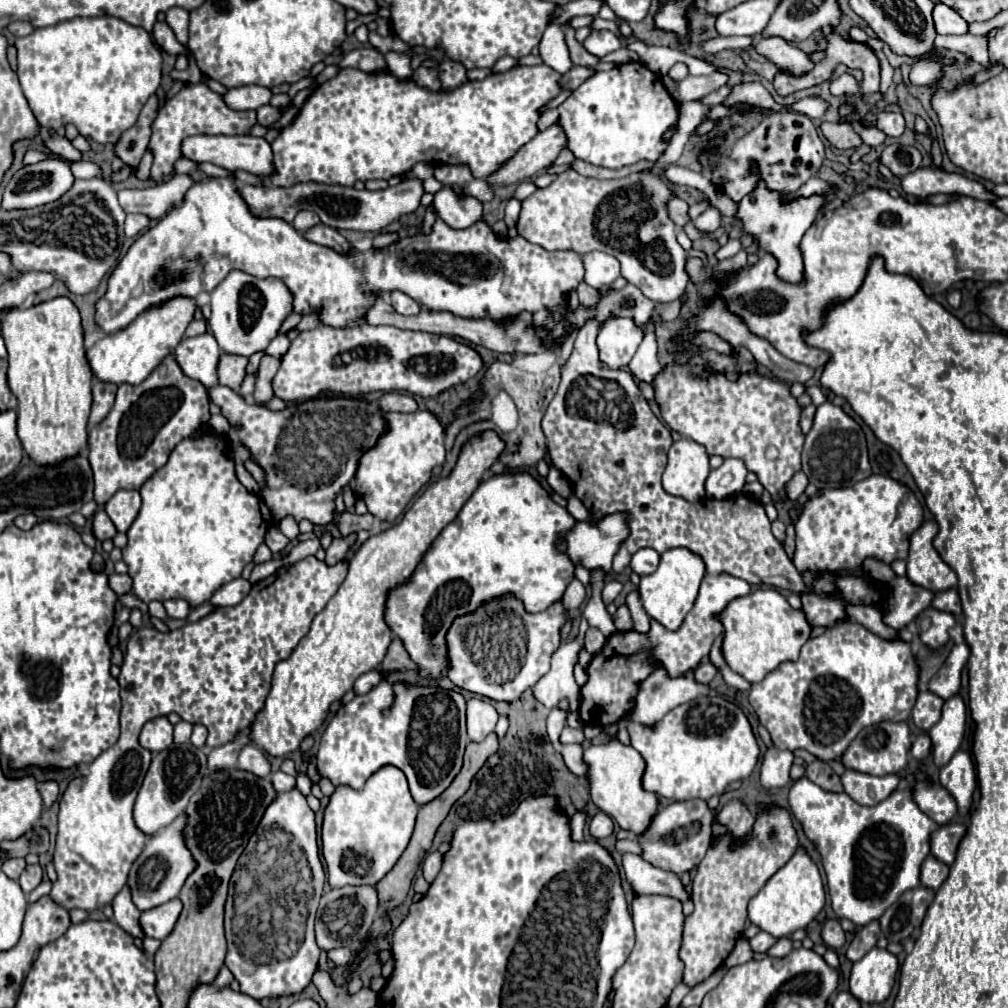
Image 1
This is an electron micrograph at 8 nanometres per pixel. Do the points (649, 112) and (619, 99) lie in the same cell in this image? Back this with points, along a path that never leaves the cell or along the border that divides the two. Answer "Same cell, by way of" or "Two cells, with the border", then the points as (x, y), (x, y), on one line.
Same cell, by way of (631, 112)

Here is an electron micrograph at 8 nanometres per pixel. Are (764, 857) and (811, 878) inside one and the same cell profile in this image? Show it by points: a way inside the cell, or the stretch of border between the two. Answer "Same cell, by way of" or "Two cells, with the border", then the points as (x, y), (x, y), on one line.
Two cells, with the border (748, 923), (749, 901), (761, 891), (765, 883), (779, 869), (782, 869), (791, 860), (791, 857), (794, 857), (800, 846)

